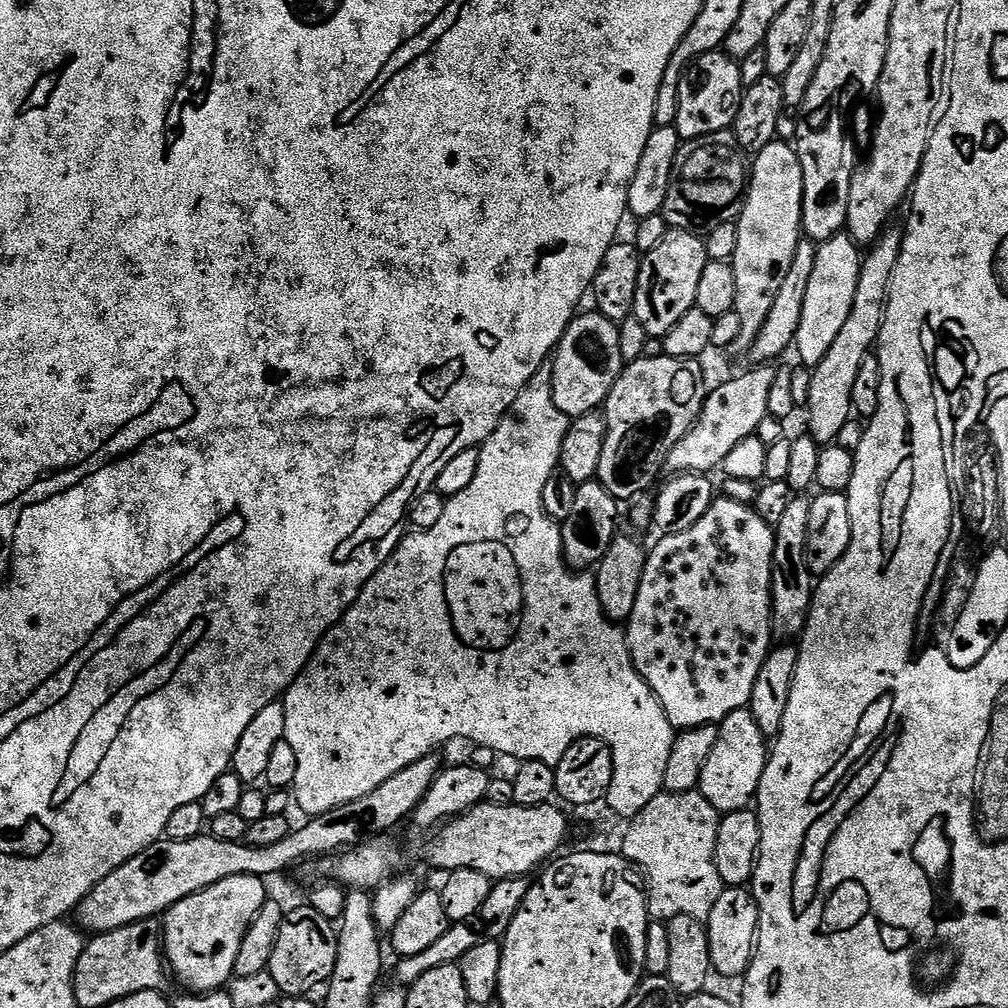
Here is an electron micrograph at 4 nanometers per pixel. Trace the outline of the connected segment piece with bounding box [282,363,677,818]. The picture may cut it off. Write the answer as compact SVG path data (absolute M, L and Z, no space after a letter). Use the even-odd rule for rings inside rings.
M551 363L544 364L534 374L534 378L526 382L518 398L514 398L510 410L498 422L494 434L490 434L490 438L479 445L478 474L474 474L474 482L470 482L466 490L447 497L442 518L438 518L436 525L413 531L413 536L408 534L401 539L400 544L392 551L391 558L366 582L356 601L348 608L348 613L320 641L319 648L303 672L288 687L282 697L286 710L283 739L290 742L297 757L298 774L294 774L291 791L294 793L295 807L300 807L305 812L305 817L321 816L338 806L346 806L346 802L354 802L354 798L362 798L378 790L378 786L382 786L386 778L406 770L406 766L418 762L418 758L433 755L440 750L436 748L458 739L459 736L464 740L478 736L474 738L477 743L490 746L490 750L501 757L513 756L516 762L541 760L553 766L575 740L581 740L583 736L593 736L610 746L614 758L614 778L606 797L612 811L627 818L636 817L651 802L652 797L662 792L666 762L670 762L670 750L677 733L650 686L637 674L621 625L609 620L602 610L595 575L568 567L564 560L560 524L544 515L542 490L557 471L562 442L568 433L569 423L570 417L562 414L562 410L558 410L554 402ZM507 688L512 692L528 692L531 688L537 688L540 693L537 696L503 696Z

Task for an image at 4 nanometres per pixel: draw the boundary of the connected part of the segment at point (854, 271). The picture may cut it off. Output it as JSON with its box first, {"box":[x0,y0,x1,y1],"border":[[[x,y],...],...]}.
{"box":[794,234,861,366],"border":[[[847,234],[825,240],[817,247],[814,274],[810,274],[810,286],[806,286],[806,302],[802,302],[802,318],[794,341],[794,352],[800,355],[801,365],[815,366],[822,362],[826,350],[834,346],[834,338],[838,338],[846,318],[850,318],[854,290],[858,290],[861,259],[861,249]]]}

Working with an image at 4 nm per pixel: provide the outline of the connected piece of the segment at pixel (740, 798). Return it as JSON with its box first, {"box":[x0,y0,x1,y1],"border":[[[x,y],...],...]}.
{"box":[698,710,769,814],"border":[[[734,710],[718,725],[718,742],[714,742],[714,750],[710,750],[706,766],[702,766],[698,791],[721,814],[745,811],[755,801],[769,755],[769,741],[758,730],[752,711]]]}

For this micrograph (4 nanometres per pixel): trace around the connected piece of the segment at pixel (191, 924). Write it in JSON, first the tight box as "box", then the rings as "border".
{"box":[162,876,270,994],"border":[[[231,876],[211,884],[193,896],[182,898],[162,916],[162,939],[167,967],[176,975],[181,989],[192,994],[207,994],[223,989],[234,976],[234,958],[238,958],[238,946],[251,926],[252,920],[262,910],[270,892],[264,889],[265,881],[259,876]]]}

